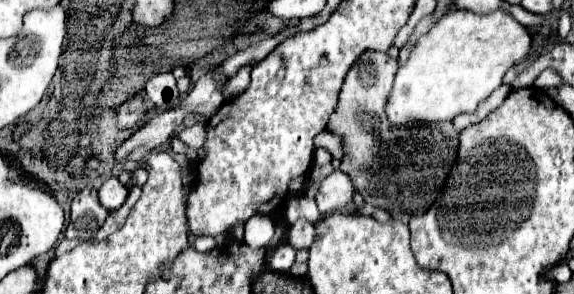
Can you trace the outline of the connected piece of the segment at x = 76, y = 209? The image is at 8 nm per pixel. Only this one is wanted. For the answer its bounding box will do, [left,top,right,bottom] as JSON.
[66,188,110,238]

